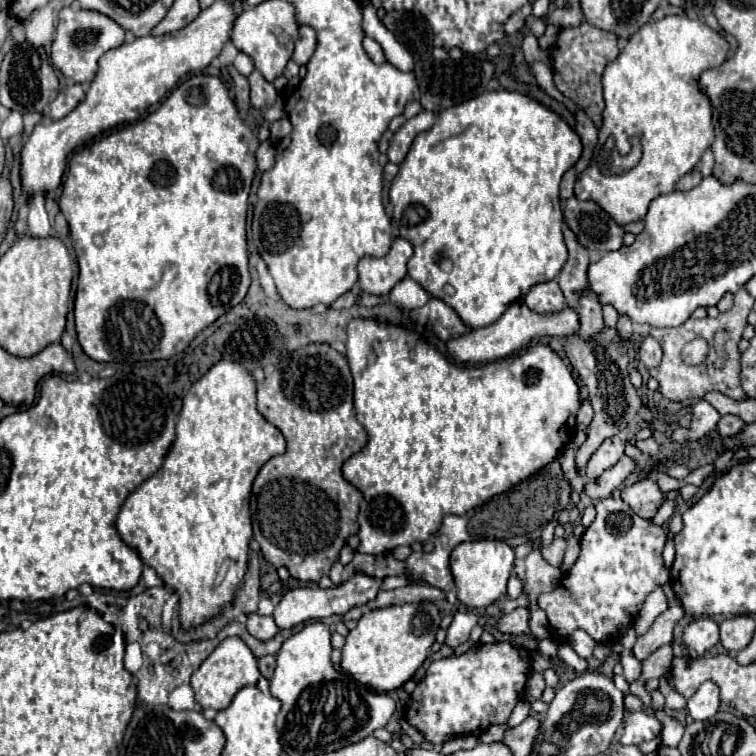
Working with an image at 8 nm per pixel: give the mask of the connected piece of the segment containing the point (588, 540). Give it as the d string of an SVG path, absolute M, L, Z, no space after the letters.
M615 497L597 501L595 509L597 517L581 537L579 559L555 589L541 593L537 599L547 615L549 631L557 641L567 641L575 629L583 629L597 643L615 643L619 629L635 621L645 597L669 581L669 571L661 557L667 539L663 527L635 515Z

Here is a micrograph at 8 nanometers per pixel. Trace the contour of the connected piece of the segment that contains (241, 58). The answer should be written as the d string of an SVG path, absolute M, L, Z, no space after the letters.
M239 53L237 59L233 61L233 65L235 65L235 69L237 69L241 75L247 75L247 69L255 69L255 67L253 67L253 59L251 59L249 55L245 55L245 53Z

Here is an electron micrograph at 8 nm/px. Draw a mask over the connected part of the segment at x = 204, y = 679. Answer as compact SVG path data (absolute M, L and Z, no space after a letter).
M229 637L225 641L221 641L215 651L201 663L201 667L191 675L191 687L195 689L195 699L197 703L207 709L213 707L217 711L229 707L231 699L235 697L235 693L249 685L249 683L257 683L257 679L261 677L259 667L257 667L257 657L253 655L253 651L245 645L243 639L239 637Z

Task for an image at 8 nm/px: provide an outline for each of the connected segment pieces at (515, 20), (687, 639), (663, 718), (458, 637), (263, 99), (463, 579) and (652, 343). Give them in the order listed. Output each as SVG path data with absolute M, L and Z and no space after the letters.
M529 1L525 7L521 7L521 9L507 21L507 25L505 25L507 35L513 35L513 33L517 33L517 31L523 27L523 21L525 21L525 17L531 15L531 9L533 9L533 1Z
M701 617L701 619L693 619L685 629L683 629L683 637L681 643L687 645L687 649L695 651L697 657L705 655L711 647L715 647L719 643L719 625L709 619L709 617Z
M659 711L659 713L657 713L657 719L663 723L661 745L665 745L665 747L677 747L679 741L681 741L681 735L683 735L683 729L685 729L685 727L683 727L675 717L667 715L665 711Z
M457 613L453 617L453 623L451 627L447 629L447 645L449 647L459 647L461 643L467 643L469 641L469 635L471 635L471 629L477 625L477 615L473 613Z
M253 71L249 75L249 83L251 83L251 105L261 109L261 107L271 107L277 99L277 91L273 87L273 83L265 81L263 75L259 71Z
M481 539L471 543L459 543L451 553L451 573L455 577L457 599L469 609L483 609L495 603L501 595L505 595L507 579L513 571L513 561L515 561L515 553L503 541Z
M647 335L647 337L641 341L641 345L639 345L639 359L641 359L649 369L653 369L653 367L657 367L657 365L661 363L661 355L663 355L663 351L661 351L659 341L653 339L651 335Z

